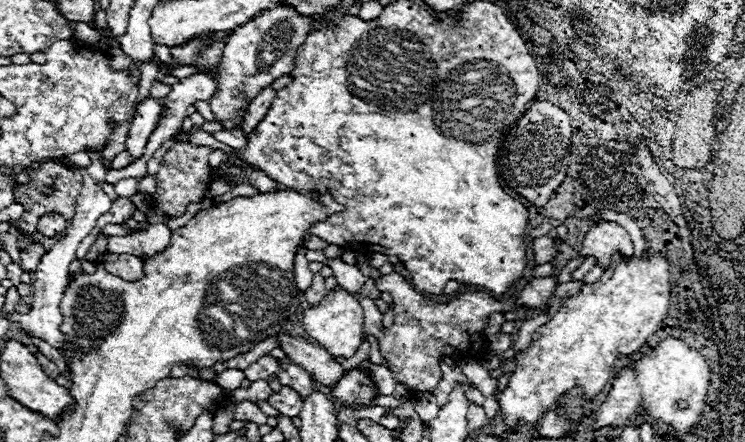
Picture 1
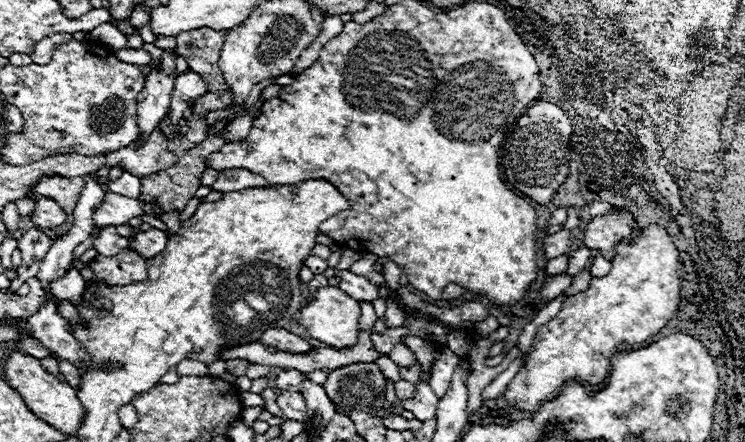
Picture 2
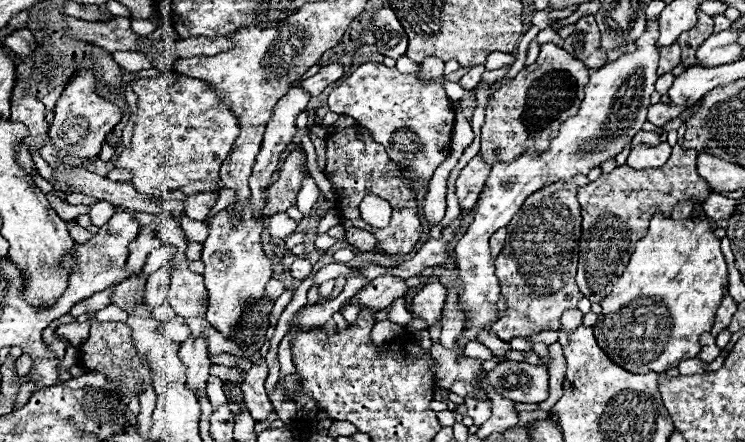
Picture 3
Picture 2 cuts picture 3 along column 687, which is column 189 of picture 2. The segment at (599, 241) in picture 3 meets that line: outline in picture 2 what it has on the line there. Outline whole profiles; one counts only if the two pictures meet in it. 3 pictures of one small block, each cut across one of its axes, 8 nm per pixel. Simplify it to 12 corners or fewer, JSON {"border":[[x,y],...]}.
{"border":[[222,138],[190,150],[186,164],[143,177],[138,199],[182,212]]}

